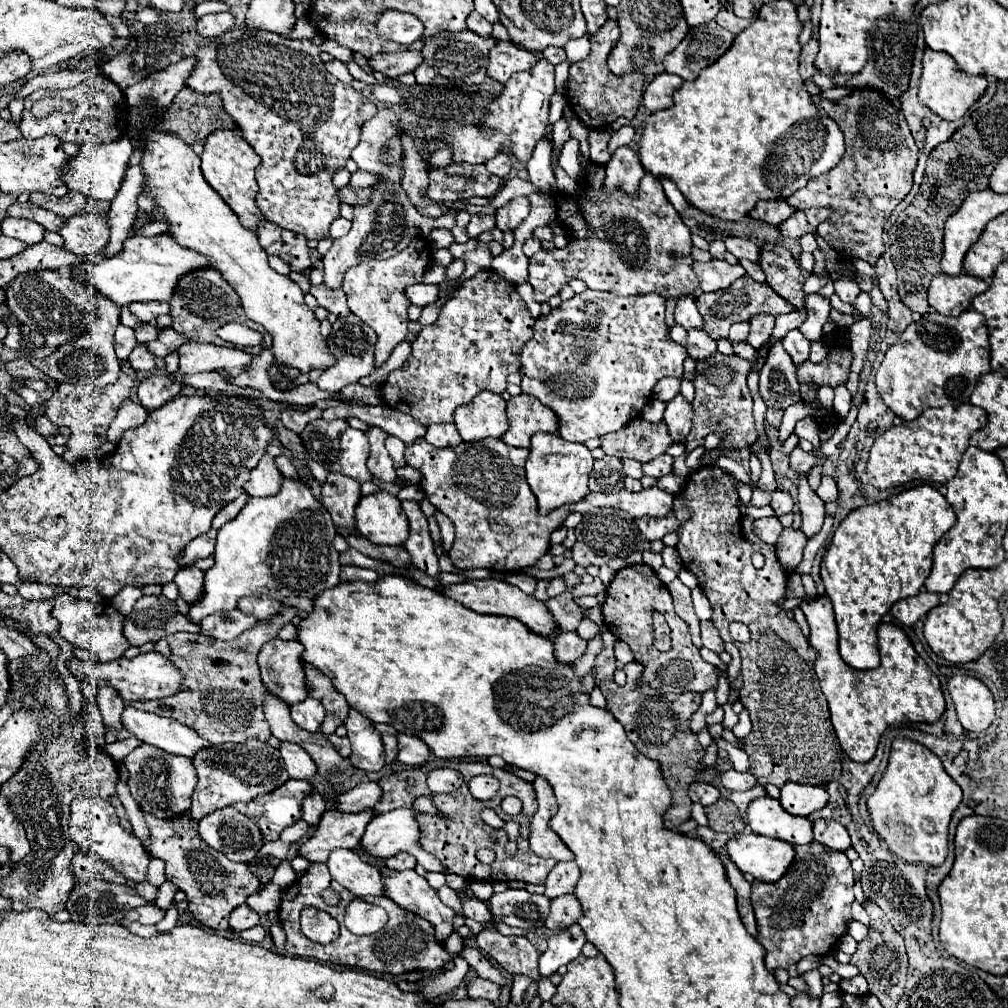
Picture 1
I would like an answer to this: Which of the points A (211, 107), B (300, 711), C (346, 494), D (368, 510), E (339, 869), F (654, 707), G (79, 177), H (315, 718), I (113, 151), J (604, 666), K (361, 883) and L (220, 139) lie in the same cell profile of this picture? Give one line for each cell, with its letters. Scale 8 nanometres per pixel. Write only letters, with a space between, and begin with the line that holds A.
A
B H
C
D
E K
F J
G I
L

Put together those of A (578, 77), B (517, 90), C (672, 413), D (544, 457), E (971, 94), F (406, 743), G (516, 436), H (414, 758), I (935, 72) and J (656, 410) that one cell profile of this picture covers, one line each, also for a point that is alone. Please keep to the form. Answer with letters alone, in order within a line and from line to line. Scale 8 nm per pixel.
A
B
C
D
E I
F H
G
J

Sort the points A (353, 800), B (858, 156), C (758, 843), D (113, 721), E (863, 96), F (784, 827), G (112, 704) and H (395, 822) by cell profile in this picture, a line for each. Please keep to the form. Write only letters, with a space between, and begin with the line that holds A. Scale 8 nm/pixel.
A
B E
C
D G
F
H

